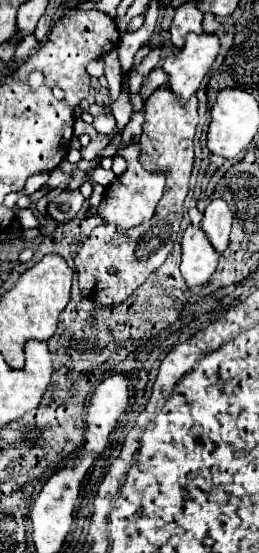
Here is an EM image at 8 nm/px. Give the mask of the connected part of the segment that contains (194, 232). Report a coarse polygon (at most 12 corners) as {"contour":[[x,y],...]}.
{"contour":[[199,226],[181,238],[181,274],[187,286],[213,276],[219,254]]}

